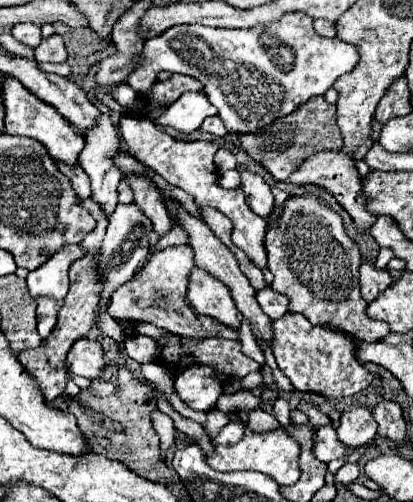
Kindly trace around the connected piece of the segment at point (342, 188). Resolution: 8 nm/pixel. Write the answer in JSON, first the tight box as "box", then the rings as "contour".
{"box":[287,150,377,230],"contour":[[[323,150],[313,154],[311,158],[307,158],[289,178],[287,182],[293,184],[317,184],[327,188],[329,192],[335,194],[337,202],[341,202],[341,206],[349,212],[349,216],[353,218],[353,222],[361,228],[361,230],[369,230],[371,224],[375,222],[377,216],[365,212],[365,198],[361,194],[361,180],[359,180],[359,172],[355,168],[355,158],[345,154],[343,150]]]}

